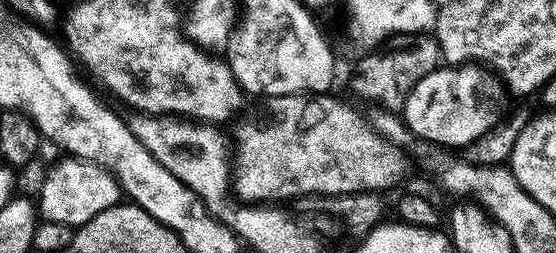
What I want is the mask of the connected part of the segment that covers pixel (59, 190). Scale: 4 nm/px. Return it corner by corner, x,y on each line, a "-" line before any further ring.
62,158
59,164
50,164
44,178
44,190
36,198
36,208
42,220
64,222
77,226
96,218
100,210
108,210
113,204
119,203
120,189
111,172
89,164
87,160

